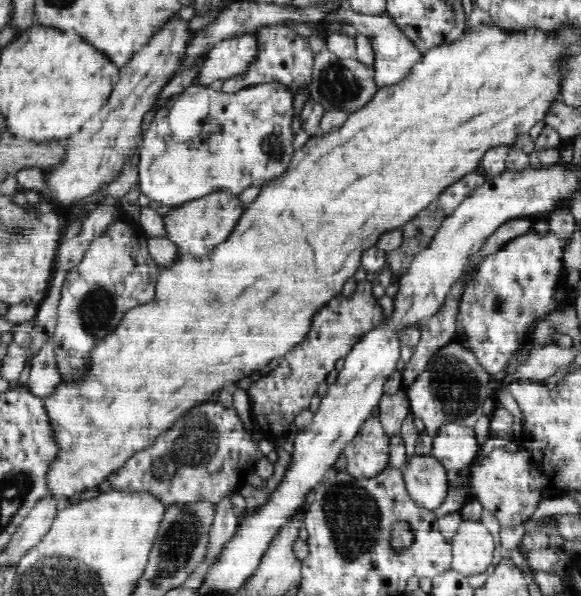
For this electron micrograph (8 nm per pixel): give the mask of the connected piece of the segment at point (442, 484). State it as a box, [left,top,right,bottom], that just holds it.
[401,456,449,510]

